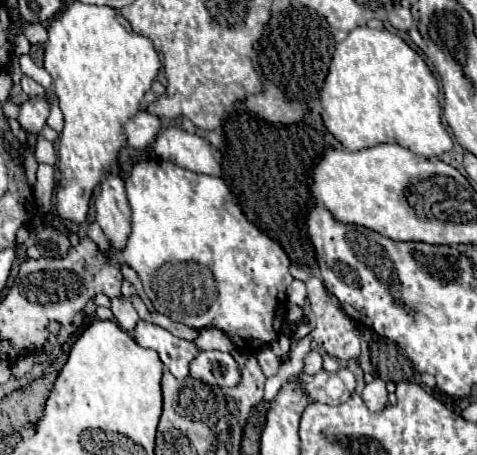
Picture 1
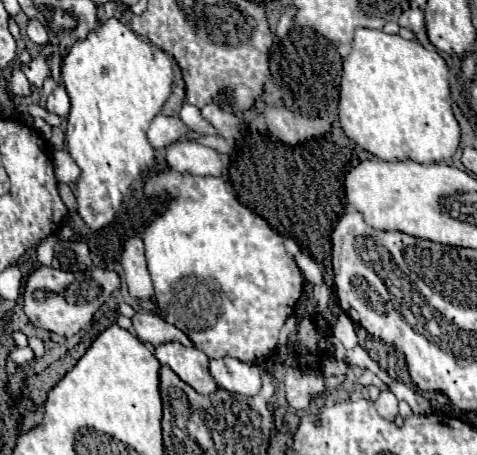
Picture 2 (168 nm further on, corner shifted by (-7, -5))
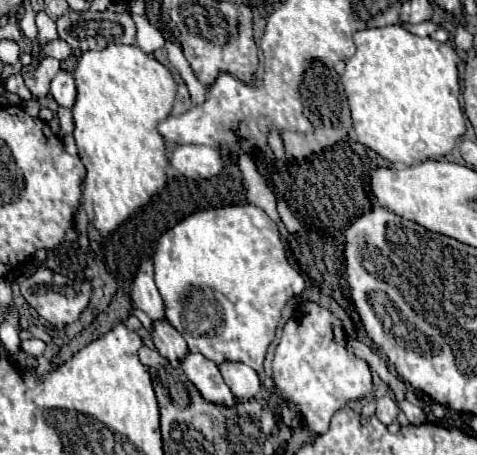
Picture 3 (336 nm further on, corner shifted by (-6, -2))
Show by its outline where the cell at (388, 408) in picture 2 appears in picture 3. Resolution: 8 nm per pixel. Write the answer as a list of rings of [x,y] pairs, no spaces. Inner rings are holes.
[[[385,395],[385,397],[379,397],[377,401],[377,419],[385,425],[391,425],[395,419],[397,419],[397,413],[399,413],[399,407],[397,407],[397,401],[393,395]]]

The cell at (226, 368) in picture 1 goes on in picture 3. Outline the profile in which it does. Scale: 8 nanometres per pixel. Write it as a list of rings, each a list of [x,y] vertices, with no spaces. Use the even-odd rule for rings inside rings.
[[[225,361],[219,369],[221,369],[225,383],[229,385],[229,389],[233,391],[233,395],[237,399],[249,399],[249,397],[257,395],[257,391],[261,389],[261,381],[259,381],[257,373],[251,367],[247,367],[245,363]]]

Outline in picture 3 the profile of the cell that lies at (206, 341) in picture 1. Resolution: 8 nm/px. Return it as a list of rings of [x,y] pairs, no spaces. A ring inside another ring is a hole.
[[[155,321],[151,337],[153,337],[153,343],[155,343],[157,351],[163,357],[167,357],[173,365],[181,363],[183,357],[189,353],[187,343],[183,341],[181,333],[173,325],[169,325],[167,321]]]

